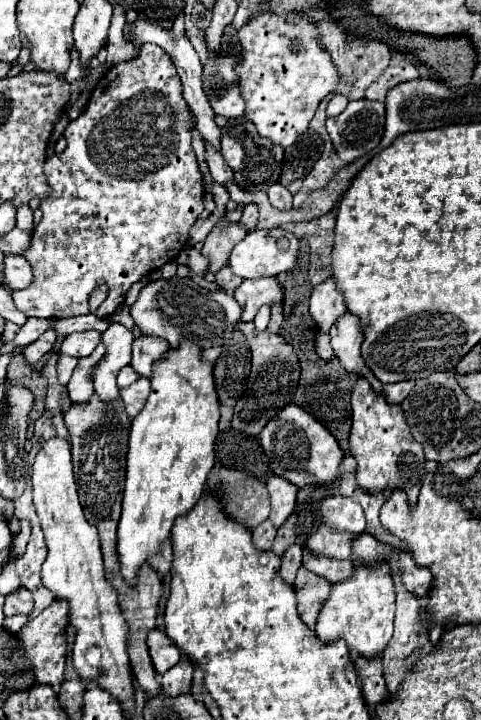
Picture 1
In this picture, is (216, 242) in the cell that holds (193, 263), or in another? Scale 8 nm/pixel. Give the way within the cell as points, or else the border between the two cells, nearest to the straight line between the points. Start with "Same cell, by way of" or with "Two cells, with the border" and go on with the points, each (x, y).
Two cells, with the border (200, 251), (206, 258), (210, 259), (210, 271)

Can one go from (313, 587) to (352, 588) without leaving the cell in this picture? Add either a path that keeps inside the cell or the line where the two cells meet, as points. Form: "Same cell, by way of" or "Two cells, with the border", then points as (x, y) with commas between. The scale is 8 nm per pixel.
Two cells, with the border (315, 630), (317, 617), (322, 611), (321, 607), (324, 607), (325, 601), (329, 598), (332, 584)

